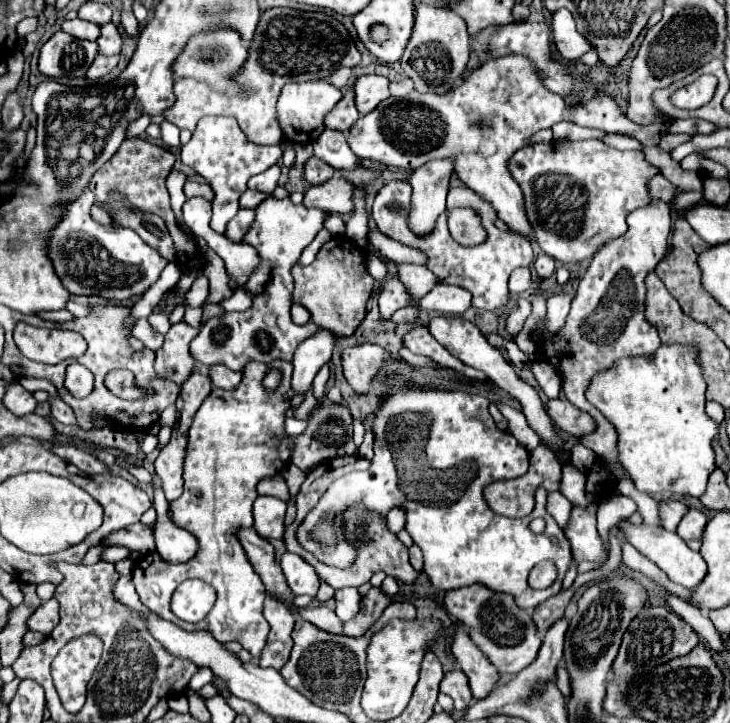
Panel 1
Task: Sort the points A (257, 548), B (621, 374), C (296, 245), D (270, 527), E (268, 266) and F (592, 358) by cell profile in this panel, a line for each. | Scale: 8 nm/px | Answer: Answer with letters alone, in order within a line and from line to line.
A
B
C E
D
F

